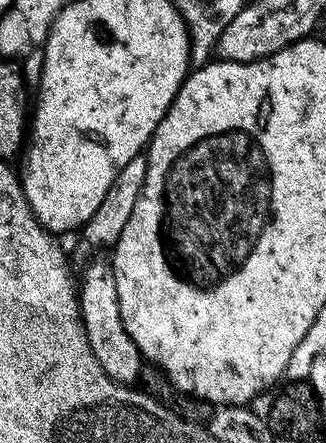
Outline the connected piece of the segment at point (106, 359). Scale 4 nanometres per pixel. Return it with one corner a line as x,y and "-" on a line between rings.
107,260
89,263
84,278
81,281
79,278
78,281
78,300
80,318
84,320
84,334
94,359
98,359
98,367
102,367
106,375
110,375
110,379
118,384
135,386
146,362
138,351
138,343
130,339
122,323
122,311
118,307
118,287
114,283
114,271

